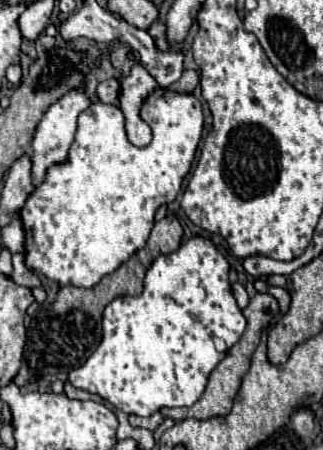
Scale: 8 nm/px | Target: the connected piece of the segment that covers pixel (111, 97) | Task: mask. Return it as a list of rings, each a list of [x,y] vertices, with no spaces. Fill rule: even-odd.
[[[116,77],[106,79],[98,85],[98,97],[102,103],[116,103],[118,101],[118,91],[120,91],[120,83]]]

